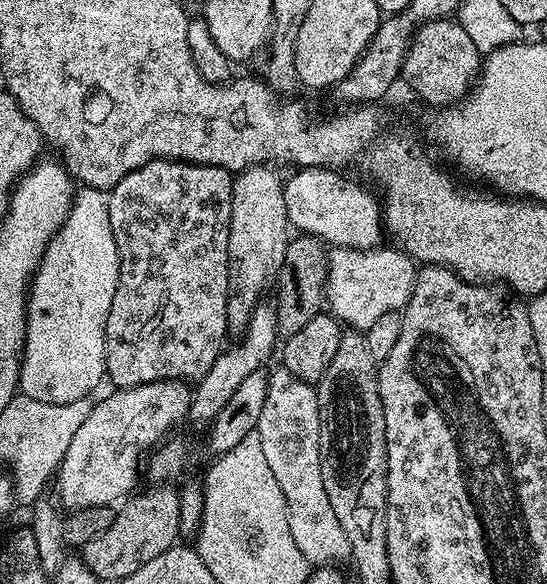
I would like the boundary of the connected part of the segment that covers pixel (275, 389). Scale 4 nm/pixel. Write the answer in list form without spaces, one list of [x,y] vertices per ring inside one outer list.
[[[285,369],[271,371],[267,376],[265,389],[265,405],[261,409],[257,434],[261,437],[261,449],[265,449],[265,458],[269,461],[269,469],[273,469],[273,477],[277,477],[277,485],[285,493],[285,505],[289,517],[289,533],[293,533],[293,541],[297,541],[297,549],[307,559],[308,564],[323,565],[328,561],[346,560],[351,553],[351,546],[345,537],[345,529],[341,529],[341,521],[337,521],[337,513],[333,513],[333,505],[329,505],[329,493],[325,493],[325,481],[321,481],[323,468],[323,442],[319,432],[319,393],[312,384],[293,377]]]

